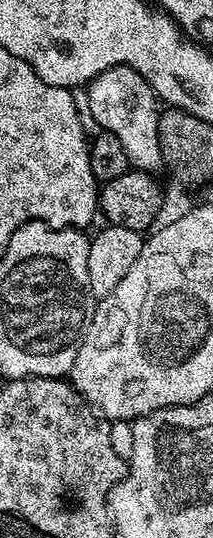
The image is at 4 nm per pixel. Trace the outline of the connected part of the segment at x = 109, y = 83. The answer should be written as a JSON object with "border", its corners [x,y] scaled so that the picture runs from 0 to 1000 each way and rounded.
{"border":[[[559,121],[446,143],[408,160],[404,171],[413,203],[432,208],[437,221],[469,230],[465,238],[484,245],[554,251],[554,266],[573,266],[573,275],[592,281],[606,309],[676,322],[746,323],[770,314],[742,251],[761,195],[676,141],[601,121]]]}

